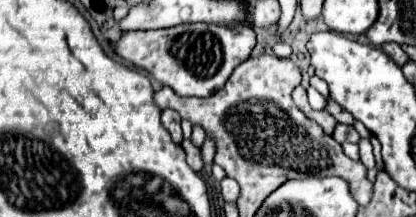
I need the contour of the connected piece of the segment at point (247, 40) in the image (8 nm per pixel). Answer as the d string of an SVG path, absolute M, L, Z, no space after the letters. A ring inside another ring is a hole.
M181 24L163 30L131 30L115 42L115 52L129 64L153 74L157 82L173 88L179 96L211 96L221 90L231 72L249 58L255 48L251 26L225 28L217 24Z

